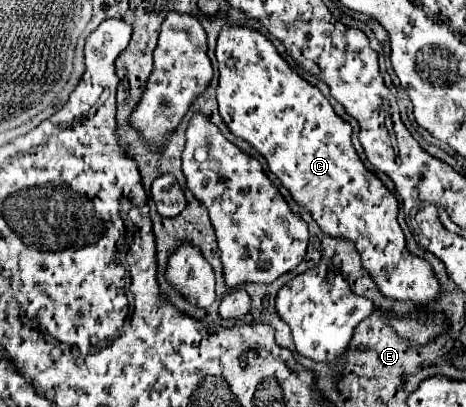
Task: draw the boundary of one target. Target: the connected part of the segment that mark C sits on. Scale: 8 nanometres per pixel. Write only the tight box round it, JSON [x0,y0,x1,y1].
[216,25,442,309]

